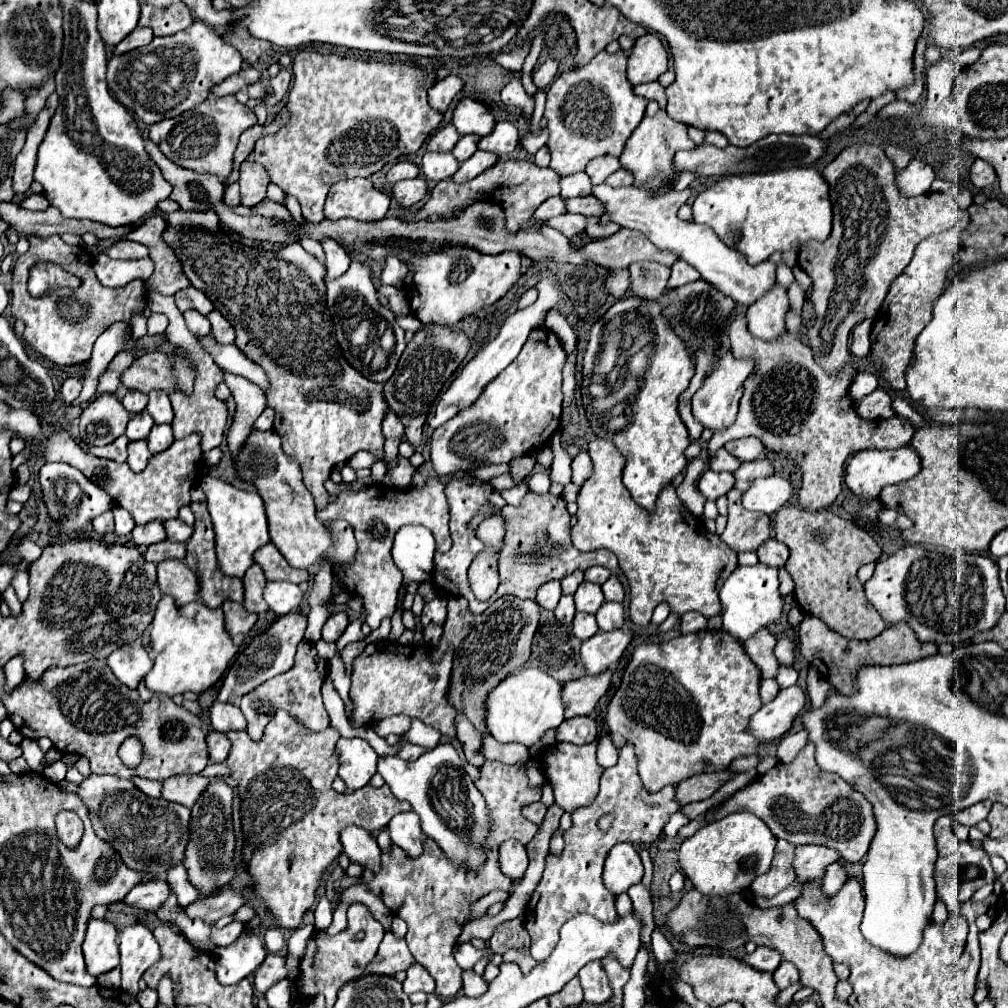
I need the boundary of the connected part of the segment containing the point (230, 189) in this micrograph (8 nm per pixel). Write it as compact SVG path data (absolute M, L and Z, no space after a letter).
M234 182L234 184L228 184L228 186L224 188L224 202L226 202L228 206L240 204L240 192L238 192L238 184L236 184L236 182Z

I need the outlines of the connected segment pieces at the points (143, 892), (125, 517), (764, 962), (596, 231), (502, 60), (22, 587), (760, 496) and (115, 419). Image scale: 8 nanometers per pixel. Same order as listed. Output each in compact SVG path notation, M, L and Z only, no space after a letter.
M148 880L136 884L128 896L124 898L128 904L144 908L144 910L158 910L160 904L164 904L170 896L170 884L166 880Z
M114 506L112 512L116 516L116 536L128 536L132 532L132 528L134 528L132 516L120 506Z
M758 946L758 948L754 950L754 954L744 956L744 962L748 962L750 966L754 966L754 968L758 968L758 970L774 972L774 970L780 966L782 956L780 956L776 950L772 950L772 948Z
M588 218L588 230L586 230L586 234L592 236L592 238L606 238L606 236L618 232L618 230L620 230L620 226L616 226L614 222L610 222L606 226L600 226L598 218Z
M530 42L518 46L518 48L512 50L512 52L500 52L500 54L494 56L494 60L496 60L500 66L508 68L508 70L522 70L522 64L524 64L524 58L526 58L528 50L530 50Z
M18 572L16 578L12 580L12 586L16 590L18 600L24 602L28 598L28 592L30 592L30 588L28 588L28 572Z
M768 476L756 480L750 490L744 492L742 504L748 510L774 514L778 512L794 494L794 484L782 476Z
M114 394L96 396L80 416L80 438L88 446L106 446L124 434L130 414Z

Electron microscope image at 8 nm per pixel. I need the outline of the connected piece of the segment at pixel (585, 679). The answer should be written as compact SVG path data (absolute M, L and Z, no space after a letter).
M608 668L606 672L598 676L582 676L578 680L570 680L564 684L564 710L566 718L582 716L582 712L592 712L598 700L606 694L610 688L614 668Z

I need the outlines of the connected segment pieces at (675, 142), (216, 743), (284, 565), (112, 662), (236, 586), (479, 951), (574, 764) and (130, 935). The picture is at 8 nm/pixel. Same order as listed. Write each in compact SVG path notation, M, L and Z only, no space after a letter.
M656 100L648 102L644 120L638 124L636 132L632 132L632 136L628 138L628 144L624 148L624 156L620 156L620 164L634 174L636 186L640 186L644 190L652 190L652 192L666 192L666 190L660 190L660 186L666 186L674 178L674 174L678 174L672 168L674 152L694 148L694 142L690 140L686 130L688 130L688 126L674 122L664 112L664 108L658 106Z
M210 732L206 736L206 742L208 742L208 750L210 750L210 762L224 762L228 758L230 740L226 738L226 734Z
M272 542L256 550L254 562L264 568L266 580L270 580L270 582L286 580L286 582L292 582L292 584L300 584L300 582L308 580L308 572L292 568Z
M128 644L108 656L108 666L124 686L134 690L140 680L150 672L152 658L144 648Z
M198 502L198 504L190 504L196 522L194 522L194 532L190 536L190 540L186 542L188 552L184 562L188 564L188 568L198 576L200 580L200 598L208 608L216 608L222 606L226 600L244 604L244 584L240 578L230 578L226 576L220 568L218 568L218 560L216 560L216 548L214 548L214 528L212 528L212 520L210 514L206 510L206 502Z
M466 942L466 944L460 944L458 948L456 948L456 952L454 952L454 958L456 958L456 962L458 962L458 966L462 968L462 970L470 970L476 962L480 962L480 960L488 960L490 964L500 964L502 962L502 956L500 954L496 954L496 952L492 952L488 946L486 948L474 948L470 942Z
M558 742L556 746L546 748L540 756L538 756L538 764L542 766L542 772L546 776L546 780L550 782L552 790L554 790L554 798L556 804L572 814L576 808L592 804L596 800L598 794L598 784L600 784L600 776L604 772L604 768L596 762L596 742L590 744L568 744L568 742Z
M140 922L124 928L120 934L120 958L122 990L136 996L142 972L162 958L152 930Z

